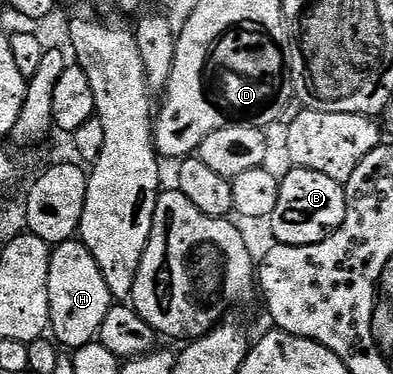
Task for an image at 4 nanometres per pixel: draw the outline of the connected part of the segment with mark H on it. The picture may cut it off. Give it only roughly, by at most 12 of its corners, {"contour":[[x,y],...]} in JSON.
{"contour":[[81,240],[57,243],[48,264],[57,345],[95,341],[111,305]]}

